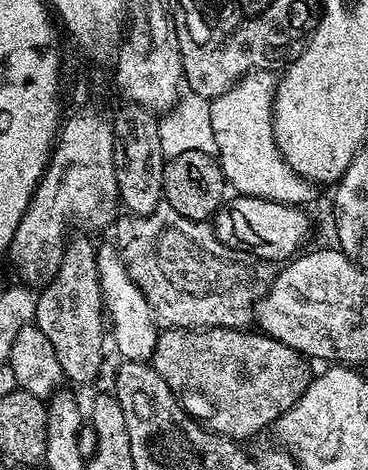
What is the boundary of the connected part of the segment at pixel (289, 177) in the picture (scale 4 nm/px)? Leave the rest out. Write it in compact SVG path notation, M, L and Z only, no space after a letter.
M254 69L246 74L241 80L236 82L235 85L232 85L231 88L223 92L222 95L215 97L210 102L210 120L212 122L212 131L214 133L214 138L216 140L217 147L217 160L220 163L220 167L224 173L225 182L233 189L239 196L247 196L247 197L262 197L268 198L271 201L283 201L290 205L301 206L307 205L306 203L312 201L316 197L317 189L315 184L311 181L305 180L304 177L300 177L294 172L294 170L290 167L288 163L283 159L281 153L278 151L276 140L273 137L273 99L276 97L276 82L278 80L277 74L272 73L273 70L267 69Z

